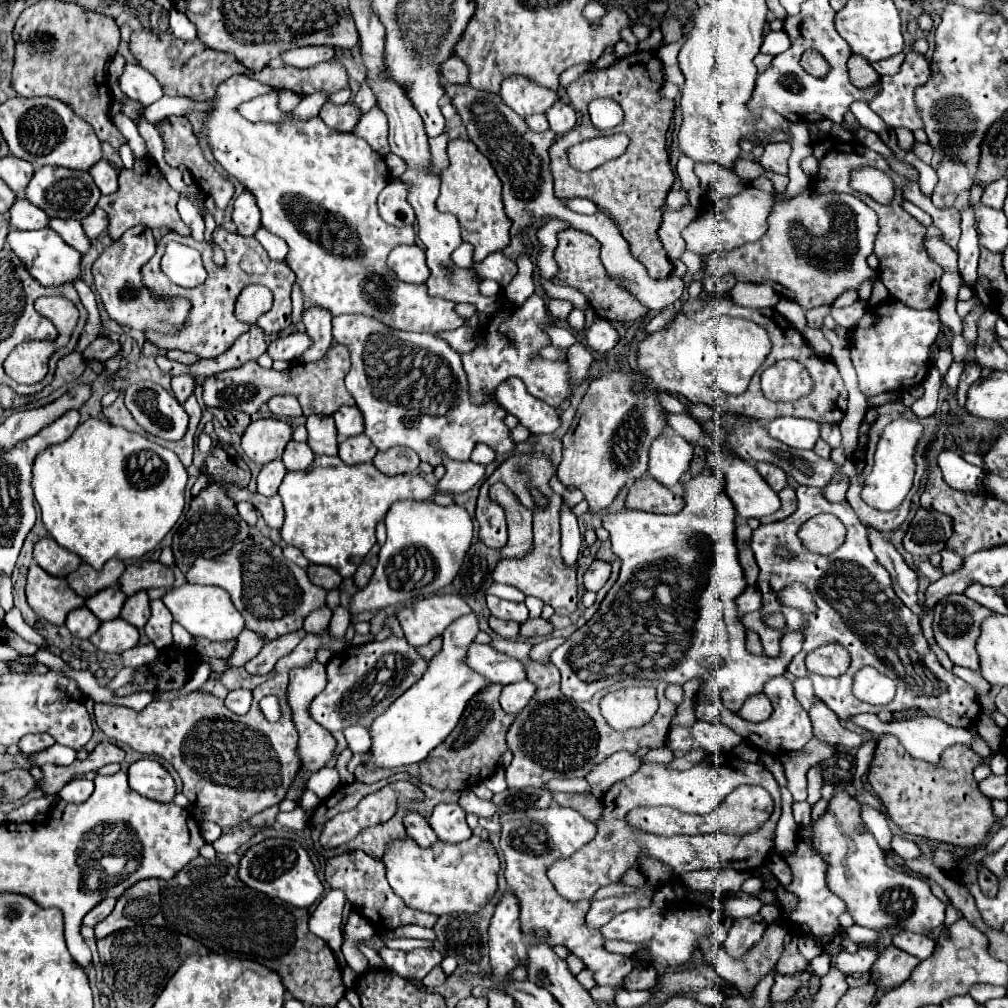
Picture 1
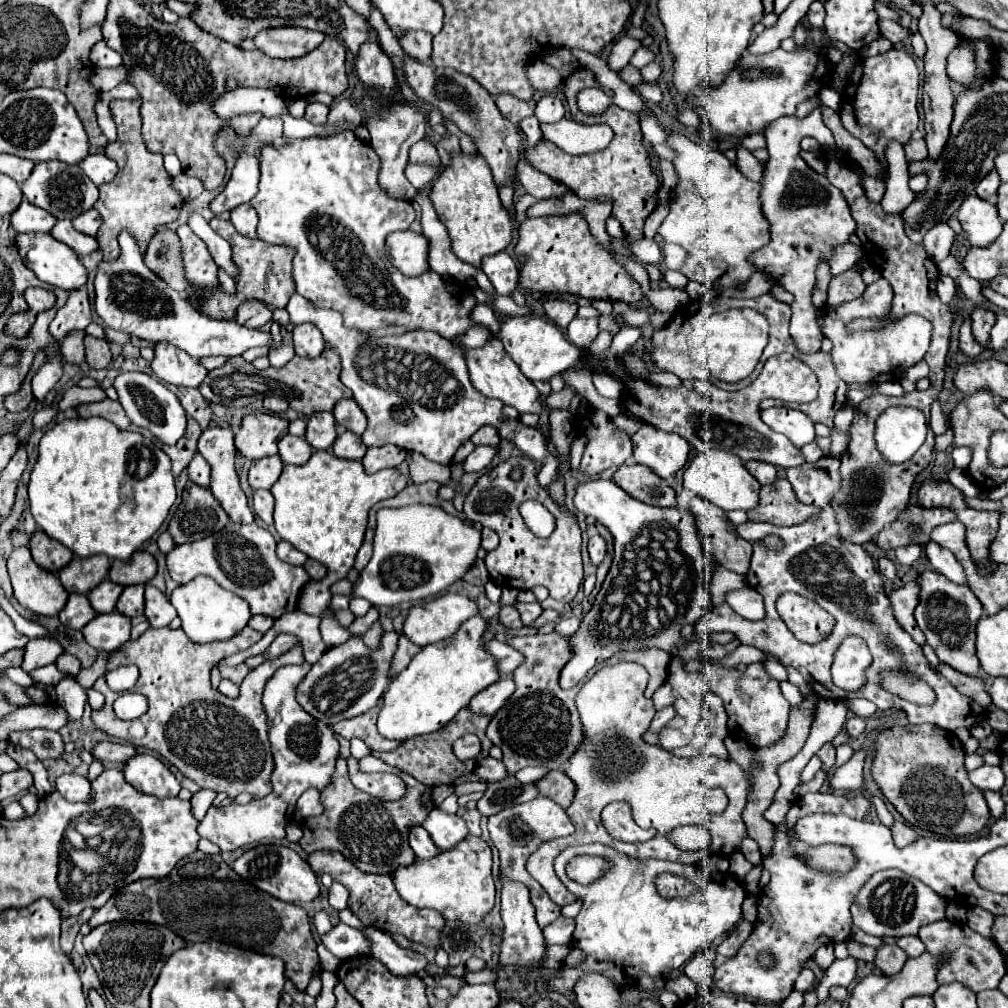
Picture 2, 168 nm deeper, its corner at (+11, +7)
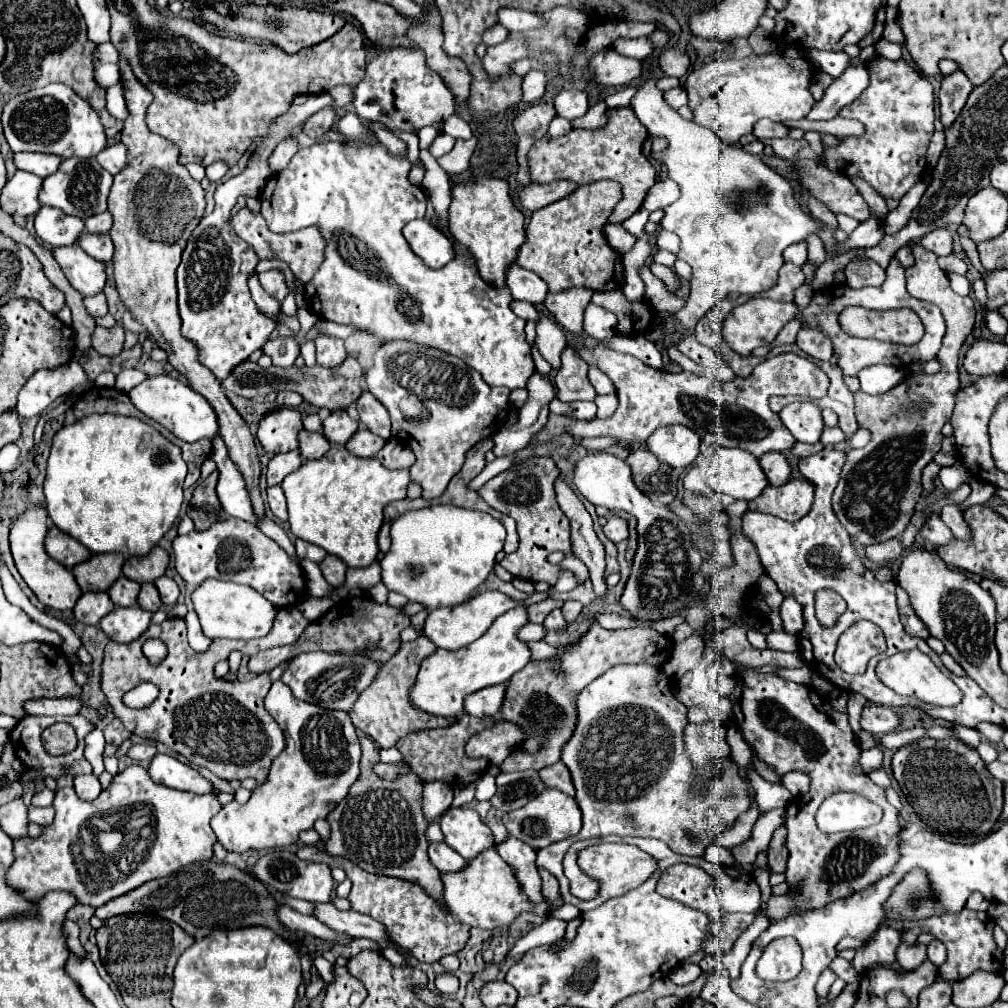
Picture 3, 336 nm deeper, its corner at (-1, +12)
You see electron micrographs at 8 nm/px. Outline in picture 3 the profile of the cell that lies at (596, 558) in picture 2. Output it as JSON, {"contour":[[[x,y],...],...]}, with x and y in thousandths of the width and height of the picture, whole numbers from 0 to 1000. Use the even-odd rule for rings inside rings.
{"contour":[[[604,512],[602,520],[598,522],[598,528],[604,536],[608,536],[610,540],[616,538],[616,536],[622,536],[624,534],[624,522],[622,522],[622,516],[616,514],[616,512]]]}

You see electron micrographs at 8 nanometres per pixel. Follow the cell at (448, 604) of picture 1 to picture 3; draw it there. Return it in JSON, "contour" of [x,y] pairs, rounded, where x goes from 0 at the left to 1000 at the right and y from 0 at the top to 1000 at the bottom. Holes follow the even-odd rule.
{"contour":[[[495,585],[475,587],[471,591],[471,595],[455,599],[453,603],[434,603],[434,605],[426,607],[426,611],[422,615],[422,631],[426,631],[426,635],[430,635],[434,639],[434,643],[455,645],[457,641],[463,641],[463,639],[471,637],[473,633],[477,633],[485,625],[485,621],[491,617],[491,613],[495,613],[497,609],[501,609],[503,605],[507,605],[515,599],[525,601],[525,595],[511,595]]]}

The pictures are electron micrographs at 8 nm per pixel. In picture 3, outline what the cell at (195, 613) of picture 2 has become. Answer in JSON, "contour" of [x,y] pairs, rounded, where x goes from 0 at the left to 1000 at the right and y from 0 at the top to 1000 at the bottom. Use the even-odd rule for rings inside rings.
{"contour":[[[207,573],[203,575],[191,589],[193,607],[199,615],[201,627],[207,633],[233,633],[233,635],[249,635],[259,633],[271,623],[271,615],[277,607],[261,589],[251,585],[249,581],[239,581],[233,577],[221,577]]]}

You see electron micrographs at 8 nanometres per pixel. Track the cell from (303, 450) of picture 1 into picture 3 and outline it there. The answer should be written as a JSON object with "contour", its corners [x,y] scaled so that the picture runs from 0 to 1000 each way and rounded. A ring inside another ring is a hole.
{"contour":[[[297,429],[297,448],[303,456],[314,456],[328,444],[328,438],[318,429]]]}

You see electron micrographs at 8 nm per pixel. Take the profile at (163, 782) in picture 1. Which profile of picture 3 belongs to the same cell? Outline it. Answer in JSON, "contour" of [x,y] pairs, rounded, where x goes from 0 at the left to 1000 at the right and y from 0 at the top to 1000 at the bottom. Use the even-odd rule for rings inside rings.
{"contour":[[[156,748],[148,758],[148,770],[152,776],[174,784],[186,784],[193,788],[215,788],[207,774],[203,774],[195,764],[178,756],[172,750]]]}

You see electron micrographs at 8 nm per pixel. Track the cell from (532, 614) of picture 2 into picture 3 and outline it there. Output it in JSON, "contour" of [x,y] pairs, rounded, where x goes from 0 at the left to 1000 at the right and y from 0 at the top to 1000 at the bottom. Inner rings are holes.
{"contour":[[[549,605],[549,607],[541,613],[541,623],[543,623],[543,625],[557,625],[557,623],[561,623],[561,621],[563,621],[563,617],[561,617],[557,605]]]}

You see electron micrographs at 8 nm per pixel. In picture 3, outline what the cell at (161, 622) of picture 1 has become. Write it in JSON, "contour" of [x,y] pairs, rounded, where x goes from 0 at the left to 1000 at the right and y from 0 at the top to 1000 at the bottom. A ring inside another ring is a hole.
{"contour":[[[160,571],[160,573],[154,577],[154,581],[156,581],[158,589],[160,589],[162,599],[174,599],[174,597],[176,597],[180,585],[178,585],[178,581],[176,581],[174,575],[170,575],[168,571]]]}

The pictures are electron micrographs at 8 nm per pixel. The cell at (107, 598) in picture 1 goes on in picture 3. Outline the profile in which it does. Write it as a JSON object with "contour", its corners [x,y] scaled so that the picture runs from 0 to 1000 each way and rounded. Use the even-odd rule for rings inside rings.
{"contour":[[[120,571],[112,583],[108,583],[108,593],[112,595],[114,601],[132,601],[136,599],[136,591],[138,591],[138,579],[132,575],[126,575],[124,571]],[[118,597],[126,597],[126,599],[118,599]]]}

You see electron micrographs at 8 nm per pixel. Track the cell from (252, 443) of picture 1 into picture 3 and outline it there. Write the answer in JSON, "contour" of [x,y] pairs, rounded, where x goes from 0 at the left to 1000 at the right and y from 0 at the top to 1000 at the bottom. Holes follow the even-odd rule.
{"contour":[[[277,405],[263,411],[257,419],[255,435],[261,444],[269,450],[293,446],[295,444],[295,431],[301,425],[299,411],[291,405]]]}

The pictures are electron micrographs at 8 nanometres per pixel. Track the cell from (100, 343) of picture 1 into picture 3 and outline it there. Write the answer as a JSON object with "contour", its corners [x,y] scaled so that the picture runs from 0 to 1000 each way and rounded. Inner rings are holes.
{"contour":[[[114,321],[112,325],[94,323],[94,329],[92,329],[90,337],[92,337],[92,345],[98,351],[114,353],[122,347],[122,323],[118,323],[118,321]]]}

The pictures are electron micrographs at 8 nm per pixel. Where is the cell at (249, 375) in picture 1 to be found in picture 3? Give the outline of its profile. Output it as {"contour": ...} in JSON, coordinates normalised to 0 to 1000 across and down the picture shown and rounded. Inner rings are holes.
{"contour":[[[344,355],[338,365],[318,365],[318,363],[311,363],[311,365],[301,365],[301,367],[293,367],[291,365],[275,365],[275,363],[267,363],[267,365],[259,365],[253,359],[243,357],[243,361],[237,361],[231,369],[231,373],[225,373],[221,377],[221,385],[227,389],[233,389],[241,395],[253,395],[253,393],[263,393],[269,389],[277,389],[277,387],[291,387],[297,389],[307,401],[316,403],[316,405],[324,405],[324,407],[342,407],[346,401],[354,399],[354,395],[360,389],[360,365],[356,363],[356,359],[352,355]]]}

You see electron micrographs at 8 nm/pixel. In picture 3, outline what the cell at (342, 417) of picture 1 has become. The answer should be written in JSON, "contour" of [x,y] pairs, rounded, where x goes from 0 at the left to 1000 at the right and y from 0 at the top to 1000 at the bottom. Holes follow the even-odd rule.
{"contour":[[[360,389],[358,395],[354,397],[354,407],[358,413],[358,419],[374,433],[378,435],[386,435],[388,433],[388,417],[386,417],[386,409],[384,405],[368,391],[368,389]]]}

